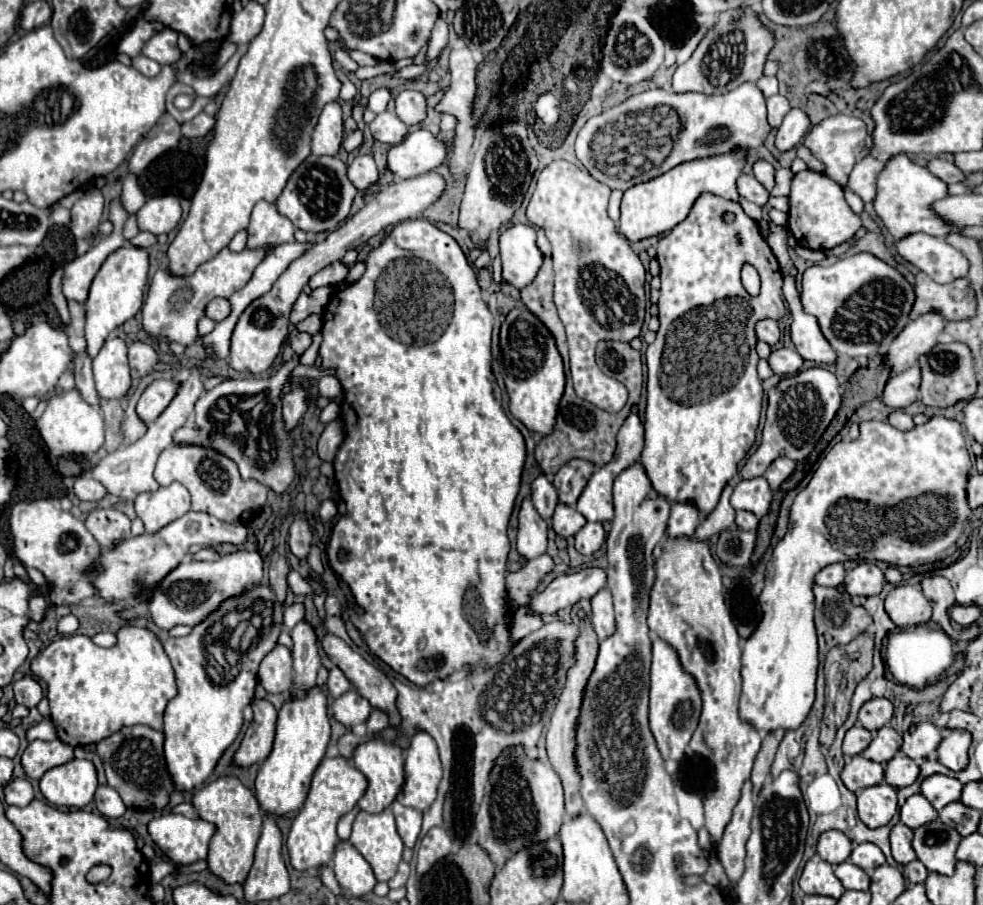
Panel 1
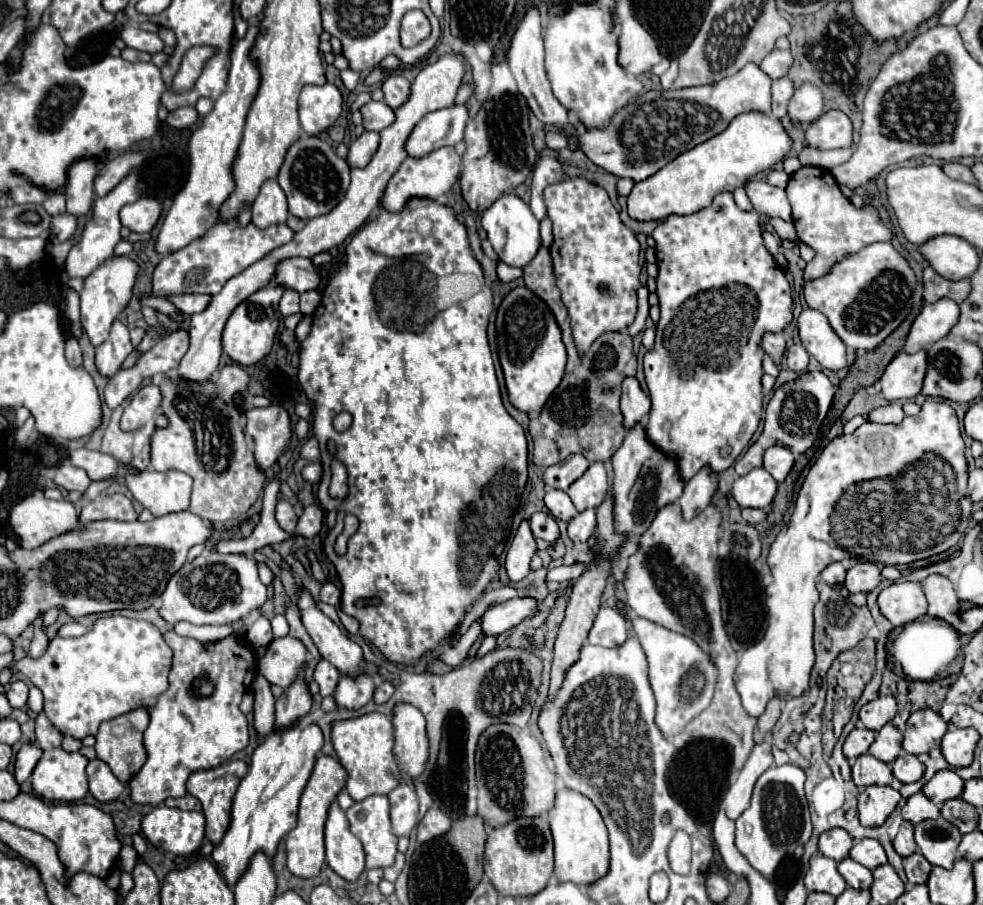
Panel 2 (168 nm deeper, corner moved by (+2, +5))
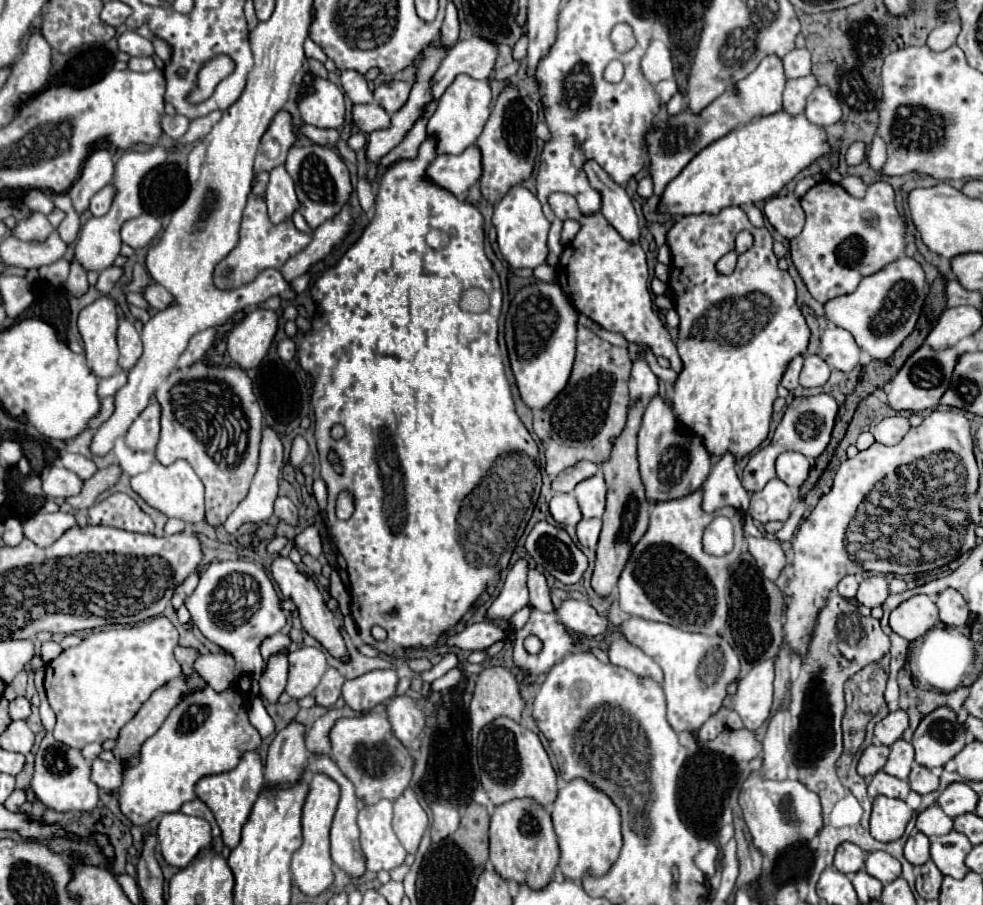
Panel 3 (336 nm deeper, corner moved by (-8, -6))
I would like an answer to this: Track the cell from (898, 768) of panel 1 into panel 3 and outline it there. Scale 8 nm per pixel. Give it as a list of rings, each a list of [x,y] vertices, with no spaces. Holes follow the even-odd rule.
[[[913,763],[911,775],[909,775],[909,785],[915,793],[925,795],[925,793],[931,793],[939,787],[939,777],[933,775],[927,767],[921,767],[921,765]]]

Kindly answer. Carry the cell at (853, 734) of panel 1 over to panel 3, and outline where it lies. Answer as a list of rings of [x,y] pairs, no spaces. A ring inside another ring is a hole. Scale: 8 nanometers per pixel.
[[[871,745],[871,747],[867,747],[863,751],[863,755],[861,755],[861,759],[859,759],[859,767],[857,767],[859,775],[861,777],[875,775],[877,771],[883,769],[887,757],[889,757],[889,747],[885,747],[885,745]]]

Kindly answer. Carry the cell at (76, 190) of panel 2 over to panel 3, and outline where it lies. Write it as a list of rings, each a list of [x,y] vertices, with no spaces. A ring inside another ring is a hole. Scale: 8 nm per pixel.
[[[103,147],[91,149],[89,157],[83,163],[79,179],[69,189],[69,197],[71,197],[73,207],[77,209],[77,213],[87,211],[91,197],[97,191],[101,191],[105,185],[109,185],[111,179],[113,179],[111,153]]]

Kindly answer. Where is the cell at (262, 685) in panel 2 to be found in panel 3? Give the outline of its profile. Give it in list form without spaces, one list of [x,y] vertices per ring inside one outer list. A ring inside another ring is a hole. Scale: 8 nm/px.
[[[273,653],[267,659],[267,669],[259,681],[259,687],[261,687],[261,695],[265,699],[269,699],[271,703],[275,703],[279,699],[281,691],[285,689],[287,667],[289,667],[289,661],[287,661],[285,653]]]

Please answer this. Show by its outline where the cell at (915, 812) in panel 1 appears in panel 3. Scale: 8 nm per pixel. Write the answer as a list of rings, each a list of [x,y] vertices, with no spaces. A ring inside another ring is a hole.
[[[931,805],[917,815],[917,829],[927,837],[939,837],[953,829],[953,819],[947,817],[939,805]]]

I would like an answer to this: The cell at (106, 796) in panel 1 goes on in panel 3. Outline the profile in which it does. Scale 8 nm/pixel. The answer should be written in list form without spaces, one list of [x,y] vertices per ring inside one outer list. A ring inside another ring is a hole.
[[[95,759],[93,765],[91,765],[91,781],[99,787],[99,789],[105,789],[105,791],[111,791],[115,793],[121,785],[121,763],[115,759],[115,761],[101,761],[101,759]]]

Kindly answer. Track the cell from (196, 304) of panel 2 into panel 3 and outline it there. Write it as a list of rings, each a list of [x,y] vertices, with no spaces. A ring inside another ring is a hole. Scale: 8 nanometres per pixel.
[[[157,283],[147,285],[147,287],[143,289],[143,297],[145,297],[145,301],[149,303],[149,307],[153,307],[153,309],[157,309],[157,311],[173,305],[171,293],[169,293],[165,287],[157,285]]]

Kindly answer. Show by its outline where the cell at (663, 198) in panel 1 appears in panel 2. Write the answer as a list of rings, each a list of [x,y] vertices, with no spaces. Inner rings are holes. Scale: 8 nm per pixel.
[[[761,112],[739,114],[725,132],[715,138],[679,154],[673,162],[663,166],[657,174],[643,182],[635,182],[631,194],[627,196],[627,210],[633,220],[665,220],[673,214],[693,214],[705,206],[711,206],[713,196],[719,192],[733,192],[743,186],[749,176],[769,170],[773,164],[785,158],[791,148],[791,138],[783,130],[777,118],[765,116]]]

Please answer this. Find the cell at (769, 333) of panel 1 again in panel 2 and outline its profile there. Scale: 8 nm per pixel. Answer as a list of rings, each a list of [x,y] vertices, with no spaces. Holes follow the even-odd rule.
[[[767,332],[767,334],[763,334],[763,350],[773,358],[773,362],[777,364],[779,360],[781,360],[781,356],[783,356],[783,352],[785,352],[785,338],[783,338],[783,334],[779,332],[779,334],[771,334],[771,332]]]

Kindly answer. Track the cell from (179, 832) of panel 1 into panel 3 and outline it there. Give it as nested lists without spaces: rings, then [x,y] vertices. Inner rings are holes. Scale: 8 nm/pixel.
[[[177,811],[177,813],[165,813],[161,817],[159,827],[157,827],[157,839],[159,839],[159,849],[161,849],[163,859],[169,865],[181,869],[181,867],[187,867],[201,849],[205,849],[205,847],[211,845],[211,827],[201,817],[191,817],[191,815],[185,815],[181,811]]]

